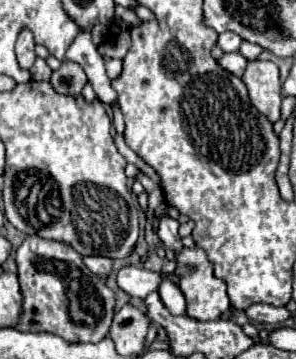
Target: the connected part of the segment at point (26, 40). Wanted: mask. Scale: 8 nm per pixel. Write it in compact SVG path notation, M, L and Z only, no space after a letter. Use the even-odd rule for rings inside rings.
M24 29L20 35L18 35L18 41L16 41L16 59L18 59L18 65L20 69L30 69L34 65L34 37L28 29Z

